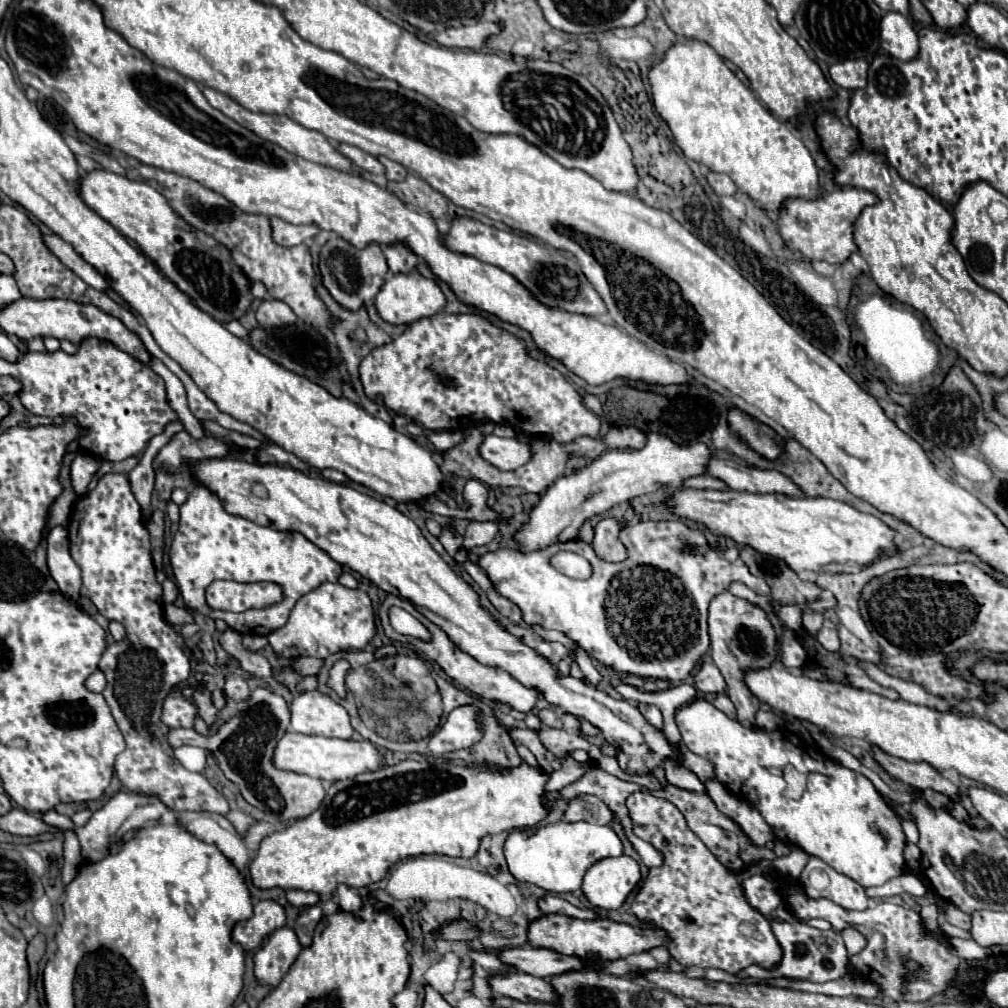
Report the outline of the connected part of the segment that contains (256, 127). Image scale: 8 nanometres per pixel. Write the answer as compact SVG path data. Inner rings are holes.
M203 88L203 96L207 98L207 102L209 102L213 108L217 108L217 110L223 112L225 116L233 118L237 124L249 128L249 130L255 132L259 138L265 138L265 140L269 140L269 142L273 142L273 144L277 144L277 146L281 146L281 148L285 148L285 150L289 150L291 154L297 154L297 156L309 160L309 162L317 162L317 164L323 164L323 166L331 166L331 168L343 170L343 172L353 172L351 162L349 162L347 158L343 158L343 156L327 142L327 138L325 138L321 132L309 130L309 128L297 124L295 120L291 120L291 118L287 118L287 116L249 112L247 108L243 108L243 106L239 106L235 100L231 100L227 94L221 94L221 92L213 90L213 88Z

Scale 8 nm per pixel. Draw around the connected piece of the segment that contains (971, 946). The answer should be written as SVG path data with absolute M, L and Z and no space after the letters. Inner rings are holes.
M949 938L949 948L953 950L953 954L957 954L959 958L965 960L985 960L991 950L979 946L975 940L961 940L961 938Z

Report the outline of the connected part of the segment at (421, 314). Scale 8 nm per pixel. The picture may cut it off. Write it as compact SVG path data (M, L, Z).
M419 272L393 274L393 276L387 276L383 288L379 290L379 294L375 298L375 306L377 306L379 316L385 322L401 326L401 324L411 324L411 322L421 320L421 318L435 316L445 306L445 296L433 280L423 278Z

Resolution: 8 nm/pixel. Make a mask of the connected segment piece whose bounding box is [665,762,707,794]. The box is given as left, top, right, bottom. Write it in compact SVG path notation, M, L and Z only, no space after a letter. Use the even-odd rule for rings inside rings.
M665 762L665 780L677 788L689 790L689 792L699 792L699 794L707 794L705 784L687 768L677 766L677 762Z

